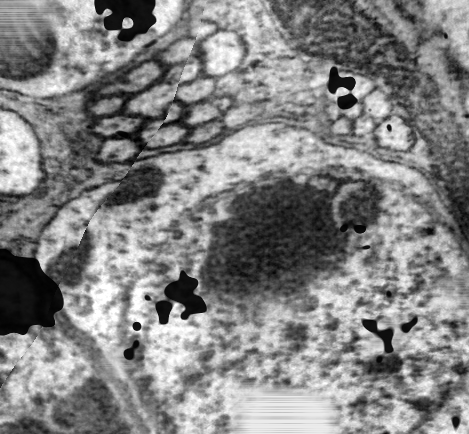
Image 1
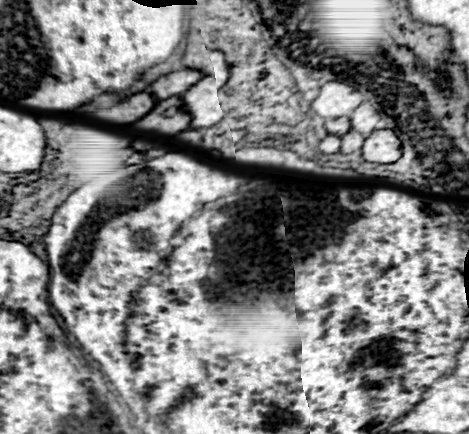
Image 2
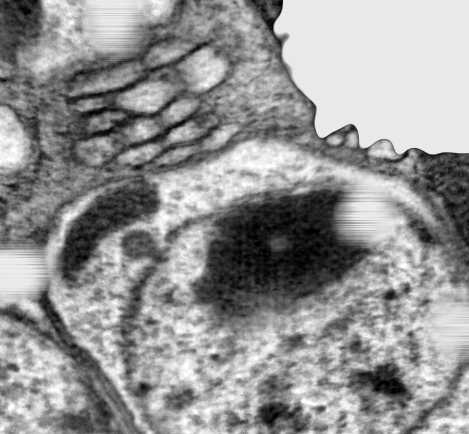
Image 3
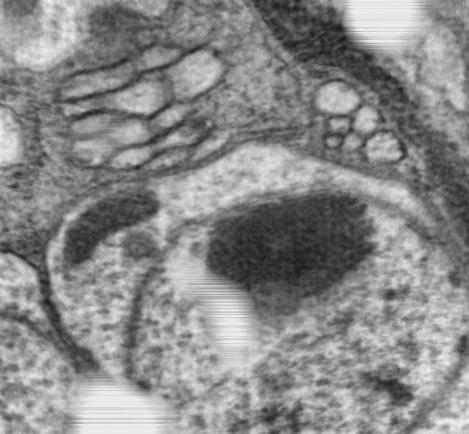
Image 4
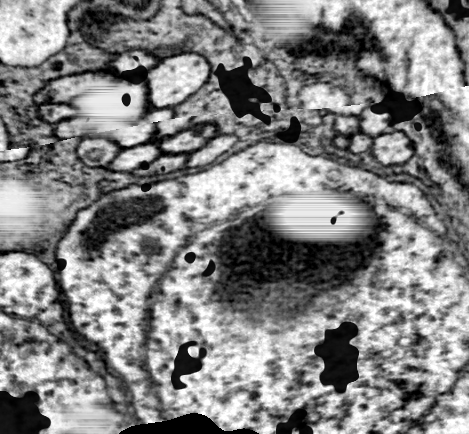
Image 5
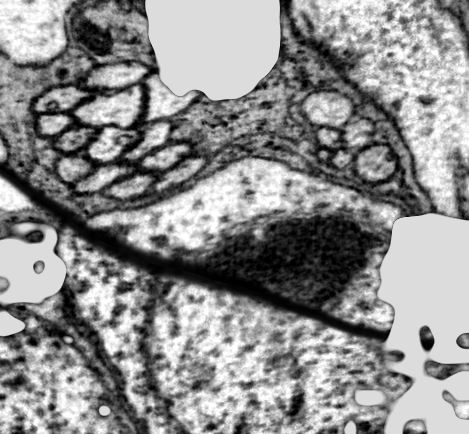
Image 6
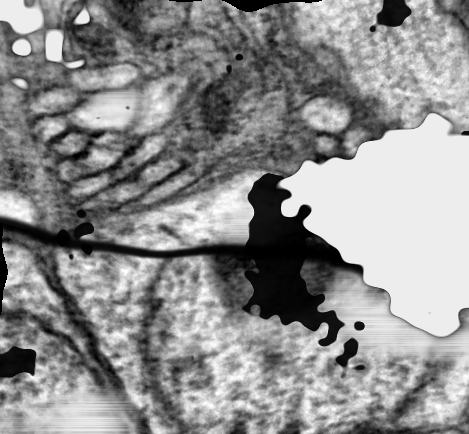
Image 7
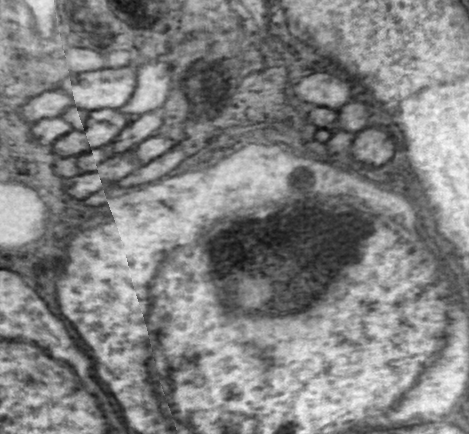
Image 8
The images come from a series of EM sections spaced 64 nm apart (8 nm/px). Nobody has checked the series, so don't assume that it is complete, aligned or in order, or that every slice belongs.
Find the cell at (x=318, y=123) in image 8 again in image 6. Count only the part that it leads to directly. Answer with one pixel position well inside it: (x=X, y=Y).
(x=333, y=139)

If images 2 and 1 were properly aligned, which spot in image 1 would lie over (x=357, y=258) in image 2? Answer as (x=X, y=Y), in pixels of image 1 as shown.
(x=360, y=282)

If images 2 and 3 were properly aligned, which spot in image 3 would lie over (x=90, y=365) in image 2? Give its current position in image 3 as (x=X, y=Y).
(x=86, y=362)

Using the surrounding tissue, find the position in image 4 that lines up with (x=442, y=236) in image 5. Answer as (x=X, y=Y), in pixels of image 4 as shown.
(x=431, y=238)

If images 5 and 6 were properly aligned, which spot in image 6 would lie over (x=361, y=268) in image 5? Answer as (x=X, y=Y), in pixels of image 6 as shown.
(x=344, y=284)

